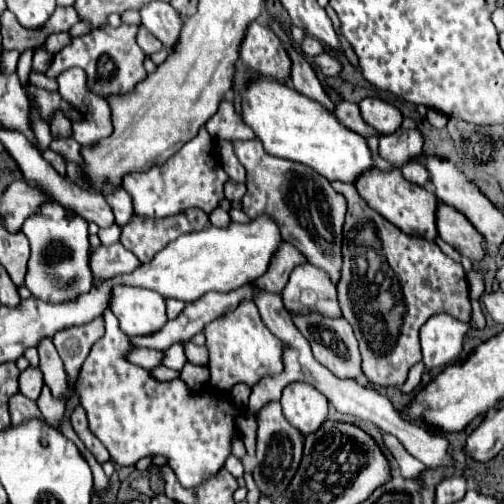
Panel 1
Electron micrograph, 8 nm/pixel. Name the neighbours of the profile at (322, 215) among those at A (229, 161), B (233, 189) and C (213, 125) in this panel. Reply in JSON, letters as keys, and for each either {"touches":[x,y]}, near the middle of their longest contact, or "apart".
{"A":{"touches":[239,161]},"B":{"touches":[244,193]},"C":{"touches":[243,139]}}

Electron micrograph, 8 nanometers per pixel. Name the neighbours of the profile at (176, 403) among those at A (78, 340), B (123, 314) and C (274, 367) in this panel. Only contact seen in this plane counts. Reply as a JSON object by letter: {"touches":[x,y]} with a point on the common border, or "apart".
{"A":{"touches":[88,352]},"B":{"touches":[118,323]},"C":{"touches":[218,389]}}

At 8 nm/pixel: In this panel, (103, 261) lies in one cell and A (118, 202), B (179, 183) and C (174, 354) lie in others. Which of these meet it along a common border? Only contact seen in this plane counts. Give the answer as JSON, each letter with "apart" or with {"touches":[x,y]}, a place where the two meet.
{"A":"apart","B":"apart","C":"apart"}

